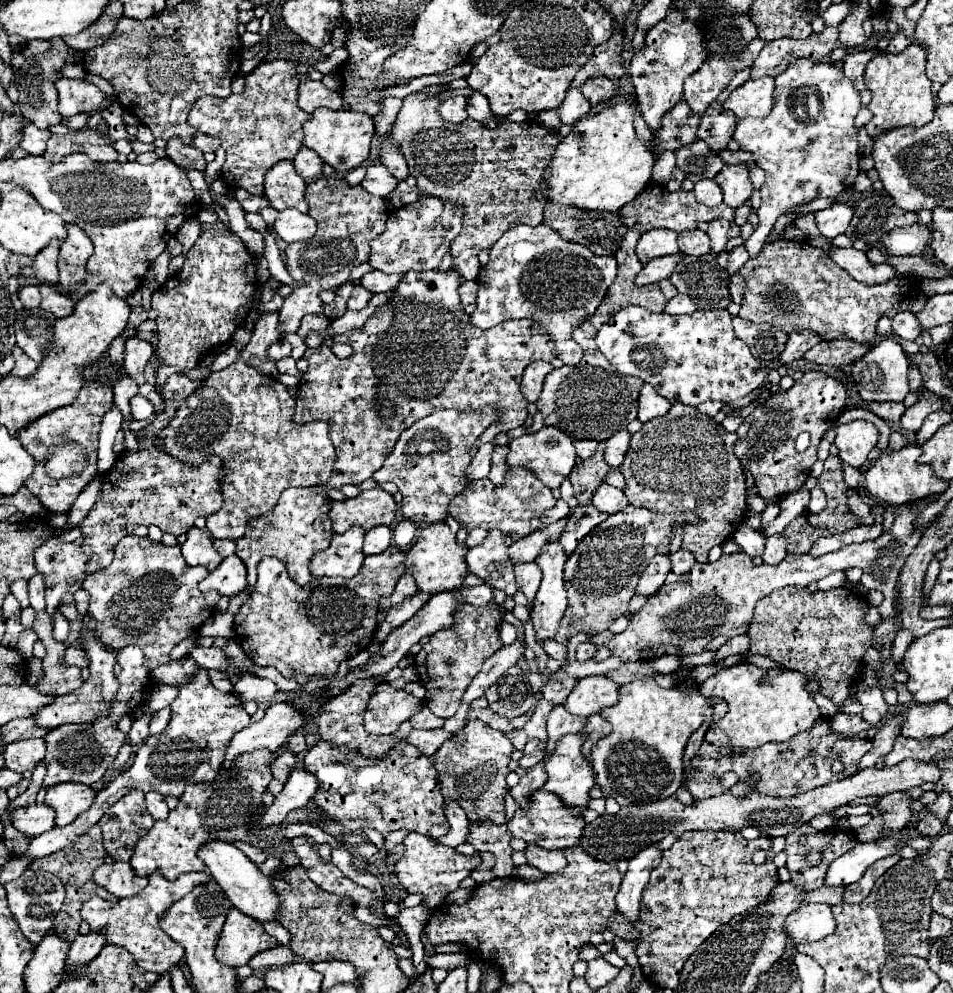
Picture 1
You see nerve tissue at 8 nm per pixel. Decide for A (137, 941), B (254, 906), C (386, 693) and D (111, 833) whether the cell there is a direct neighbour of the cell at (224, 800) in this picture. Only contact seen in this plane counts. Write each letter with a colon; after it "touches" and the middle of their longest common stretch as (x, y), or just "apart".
A: touches (177, 877)
B: touches (210, 842)
C: apart
D: touches (139, 839)

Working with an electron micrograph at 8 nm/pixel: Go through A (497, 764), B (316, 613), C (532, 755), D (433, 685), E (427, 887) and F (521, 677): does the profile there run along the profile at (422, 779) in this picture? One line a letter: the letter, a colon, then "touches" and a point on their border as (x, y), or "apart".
A: touches (437, 778)
B: apart
C: apart
D: apart
E: touches (425, 834)
F: apart

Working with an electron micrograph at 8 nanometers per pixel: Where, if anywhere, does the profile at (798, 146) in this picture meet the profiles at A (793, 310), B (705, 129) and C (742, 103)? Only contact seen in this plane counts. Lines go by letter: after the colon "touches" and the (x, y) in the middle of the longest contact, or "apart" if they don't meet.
A: touches (758, 252)
B: touches (734, 128)
C: touches (771, 107)

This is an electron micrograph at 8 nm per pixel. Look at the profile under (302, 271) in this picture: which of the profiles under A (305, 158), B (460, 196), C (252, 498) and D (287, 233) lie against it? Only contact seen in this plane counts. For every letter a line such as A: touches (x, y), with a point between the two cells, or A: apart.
A: touches (314, 178)
B: apart
C: touches (278, 324)
D: touches (313, 235)

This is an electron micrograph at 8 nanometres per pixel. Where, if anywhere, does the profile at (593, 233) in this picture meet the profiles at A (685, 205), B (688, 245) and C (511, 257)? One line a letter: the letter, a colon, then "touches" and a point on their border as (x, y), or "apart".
A: touches (621, 220)
B: apart
C: touches (576, 242)

